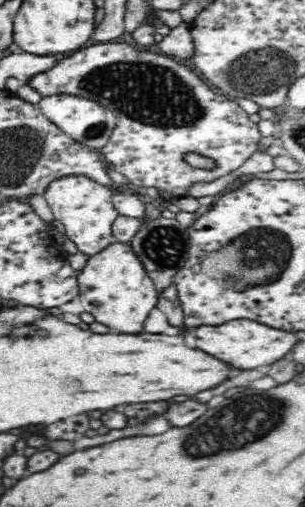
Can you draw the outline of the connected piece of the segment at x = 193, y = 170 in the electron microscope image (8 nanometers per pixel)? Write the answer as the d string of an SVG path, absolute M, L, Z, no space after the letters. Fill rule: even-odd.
M127 40L120 43L96 42L89 46L90 48L84 48L84 50L73 51L67 58L58 62L58 64L53 66L50 70L40 72L40 74L32 76L30 80L24 83L36 90L42 97L49 97L52 96L52 94L75 94L76 96L89 98L90 100L99 102L102 106L108 108L115 115L117 124L112 134L110 134L109 142L98 151L106 166L112 167L114 170L117 170L117 172L120 172L120 174L122 174L130 183L135 184L136 186L154 186L154 188L159 188L159 190L167 190L168 192L175 194L176 197L185 196L188 195L186 192L192 184L205 181L218 182L220 177L224 177L226 174L239 168L239 166L242 166L244 162L256 152L256 150L259 150L258 145L261 140L259 126L254 124L254 122L250 122L249 115L242 109L239 103L222 94L215 94L206 83L196 76L196 74L180 65L180 63L166 56L155 54L150 49L147 51L136 50L136 47L134 48L134 46L131 46ZM186 152L196 152L196 154L201 154L202 156L206 156L206 158L212 159L212 161L214 161L214 168L196 168L195 166L188 165L188 163L184 161L184 154L186 154Z

